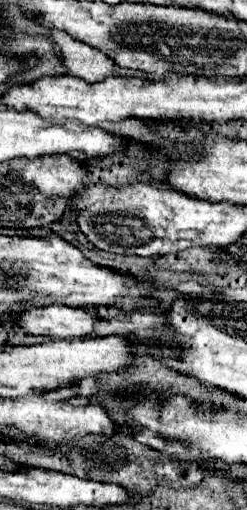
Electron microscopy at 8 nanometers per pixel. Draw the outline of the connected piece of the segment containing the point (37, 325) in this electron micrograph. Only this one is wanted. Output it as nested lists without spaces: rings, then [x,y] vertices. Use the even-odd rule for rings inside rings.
[[[40,307],[18,315],[18,323],[26,333],[48,335],[56,339],[84,339],[94,335],[98,317],[88,309],[72,307]]]

